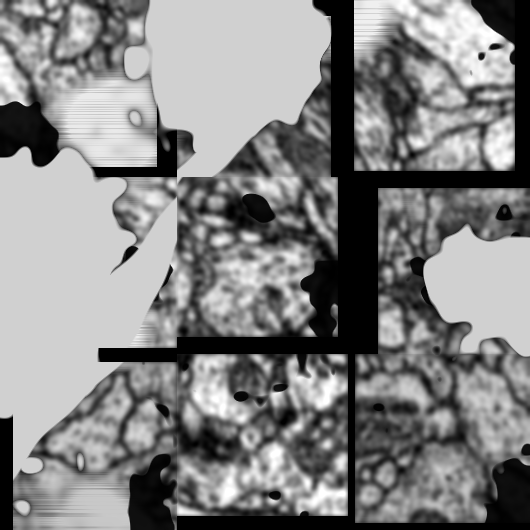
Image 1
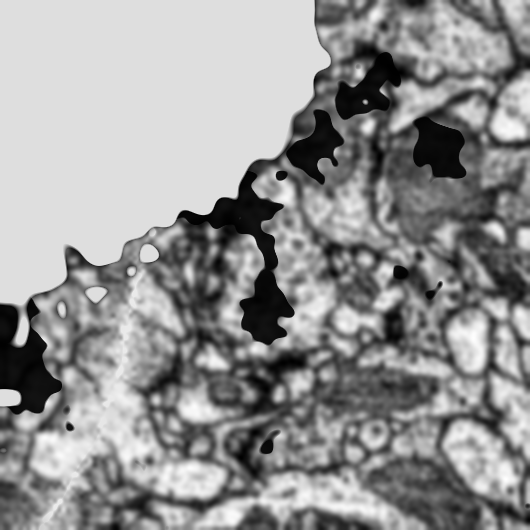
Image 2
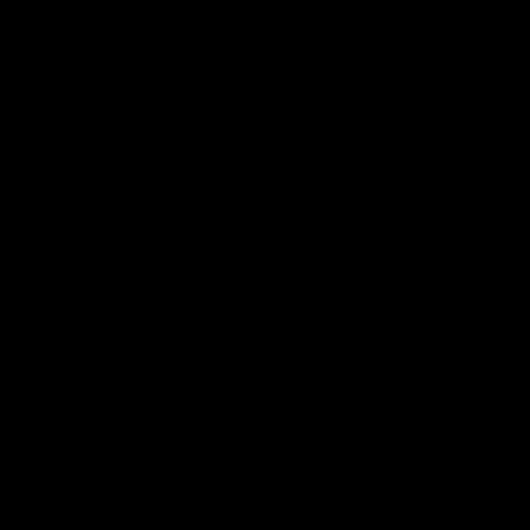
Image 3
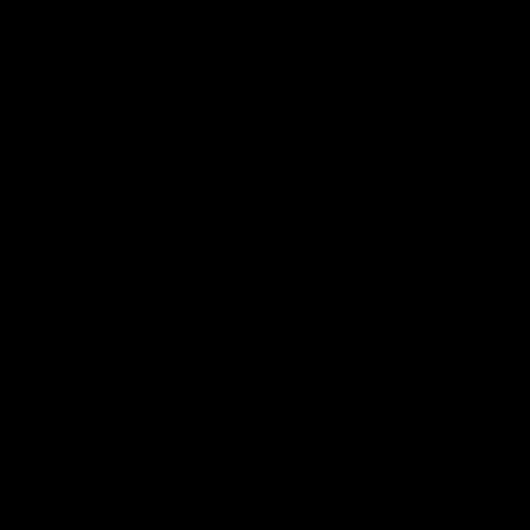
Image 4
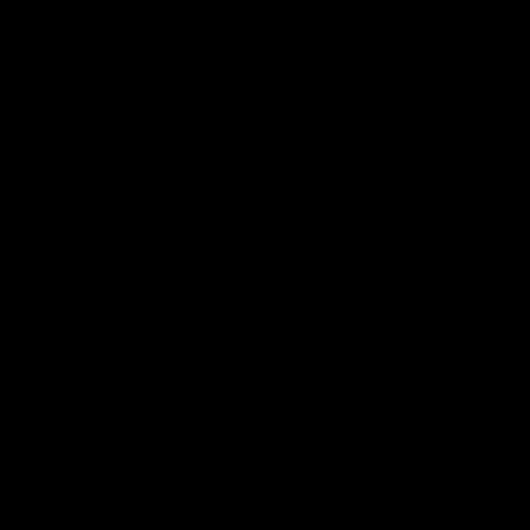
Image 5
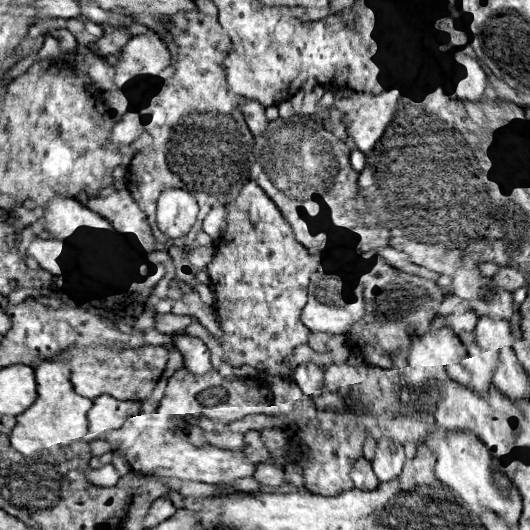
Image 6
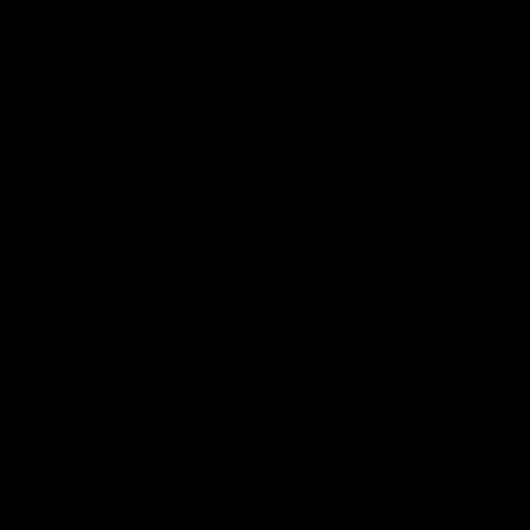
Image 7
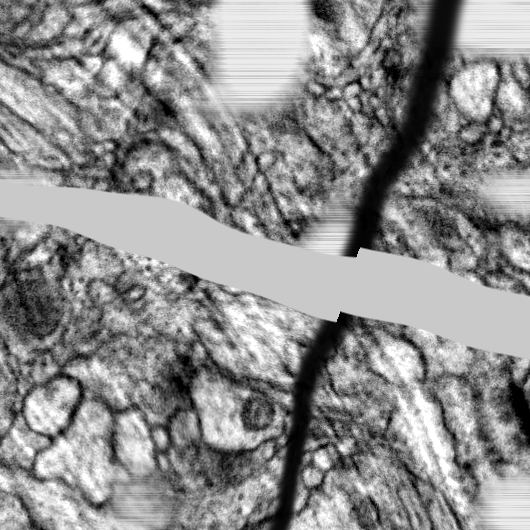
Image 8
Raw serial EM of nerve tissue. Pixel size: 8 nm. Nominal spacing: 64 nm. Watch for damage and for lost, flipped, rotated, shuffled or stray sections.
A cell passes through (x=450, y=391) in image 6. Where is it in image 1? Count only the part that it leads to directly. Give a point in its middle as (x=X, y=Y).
(x=334, y=415)

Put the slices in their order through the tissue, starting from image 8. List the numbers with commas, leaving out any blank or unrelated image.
8, 1, 2, 6

